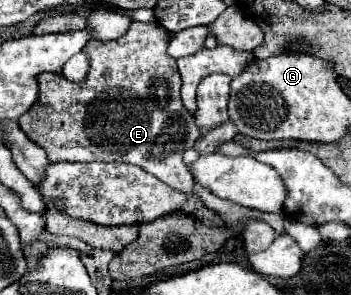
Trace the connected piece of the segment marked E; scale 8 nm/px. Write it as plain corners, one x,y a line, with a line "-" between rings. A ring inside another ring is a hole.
132,21
128,31
114,41
92,39
82,49
90,59
90,71
84,81
76,83
58,73
40,73
38,79
38,101
26,111
18,125
20,129
42,149
46,149
50,161
120,161
138,165
144,171
156,175
168,187
178,189
186,195
182,213
198,215
204,201
194,193
194,179
182,161
186,149
194,147
200,137
200,129
194,117
180,101
180,73
176,59
168,55
170,33
158,23

